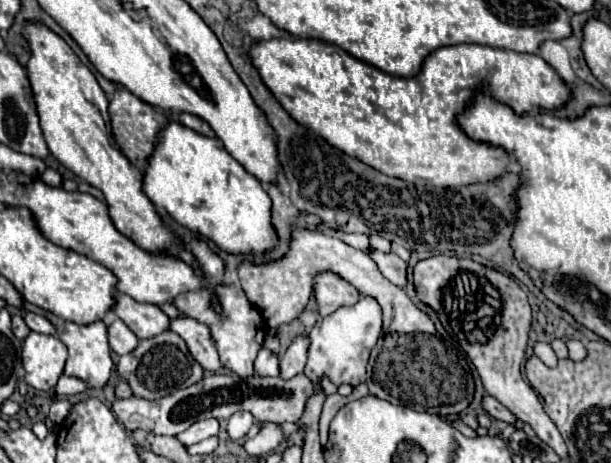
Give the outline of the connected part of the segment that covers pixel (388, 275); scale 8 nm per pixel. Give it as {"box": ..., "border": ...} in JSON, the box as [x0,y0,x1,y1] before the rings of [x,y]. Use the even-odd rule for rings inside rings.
{"box":[370,250,408,288],"border":[[[374,250],[370,256],[378,264],[382,276],[386,280],[390,280],[394,286],[406,288],[406,284],[408,284],[408,276],[406,276],[408,264],[400,256],[396,256],[396,254],[382,254],[378,250]]]}

